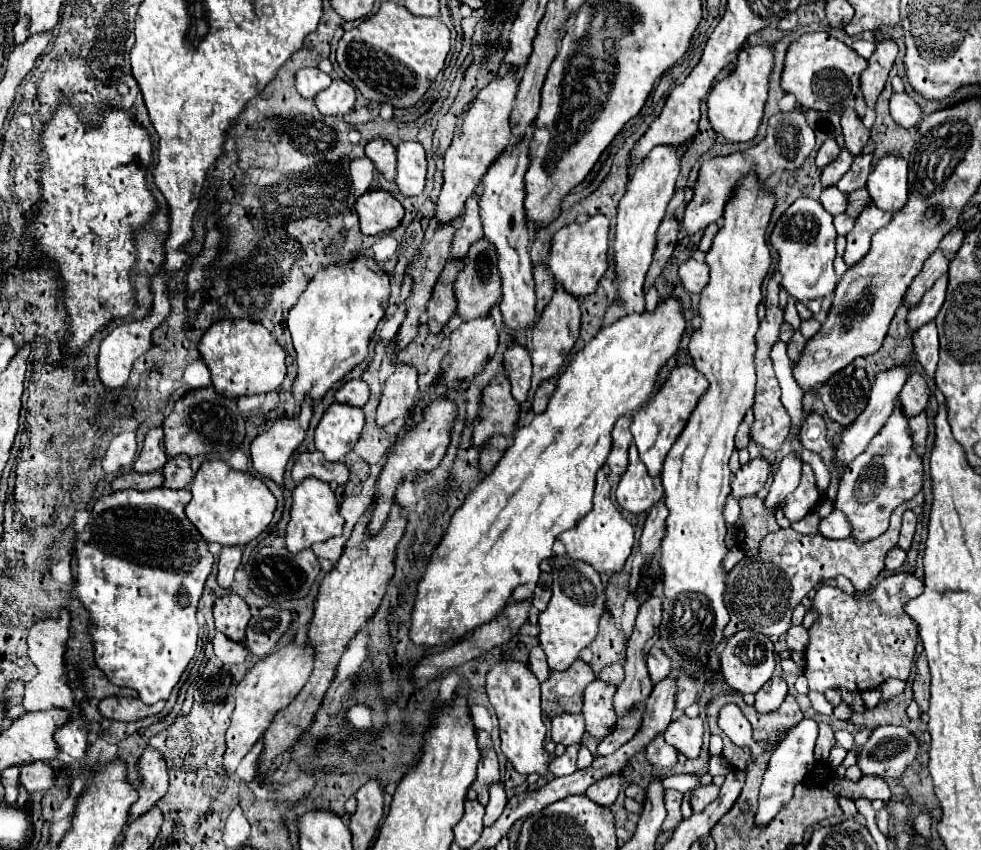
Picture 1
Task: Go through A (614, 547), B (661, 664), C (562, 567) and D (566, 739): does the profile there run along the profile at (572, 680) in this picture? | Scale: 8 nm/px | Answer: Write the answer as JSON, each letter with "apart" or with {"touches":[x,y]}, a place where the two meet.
{"A":"apart","B":"apart","C":{"touches":[566,668]},"D":{"touches":[564,713]}}

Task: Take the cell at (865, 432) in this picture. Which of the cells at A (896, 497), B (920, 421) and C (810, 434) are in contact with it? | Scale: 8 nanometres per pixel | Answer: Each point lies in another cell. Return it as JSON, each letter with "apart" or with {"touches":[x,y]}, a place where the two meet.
{"A":{"touches":[873,437]},"B":"apart","C":{"touches":[835,455]}}

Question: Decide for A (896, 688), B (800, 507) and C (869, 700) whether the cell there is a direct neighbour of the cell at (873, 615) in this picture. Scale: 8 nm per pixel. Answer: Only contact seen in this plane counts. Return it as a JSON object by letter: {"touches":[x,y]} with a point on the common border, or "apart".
{"A":{"touches":[892,677]},"B":"apart","C":{"touches":[869,690]}}

